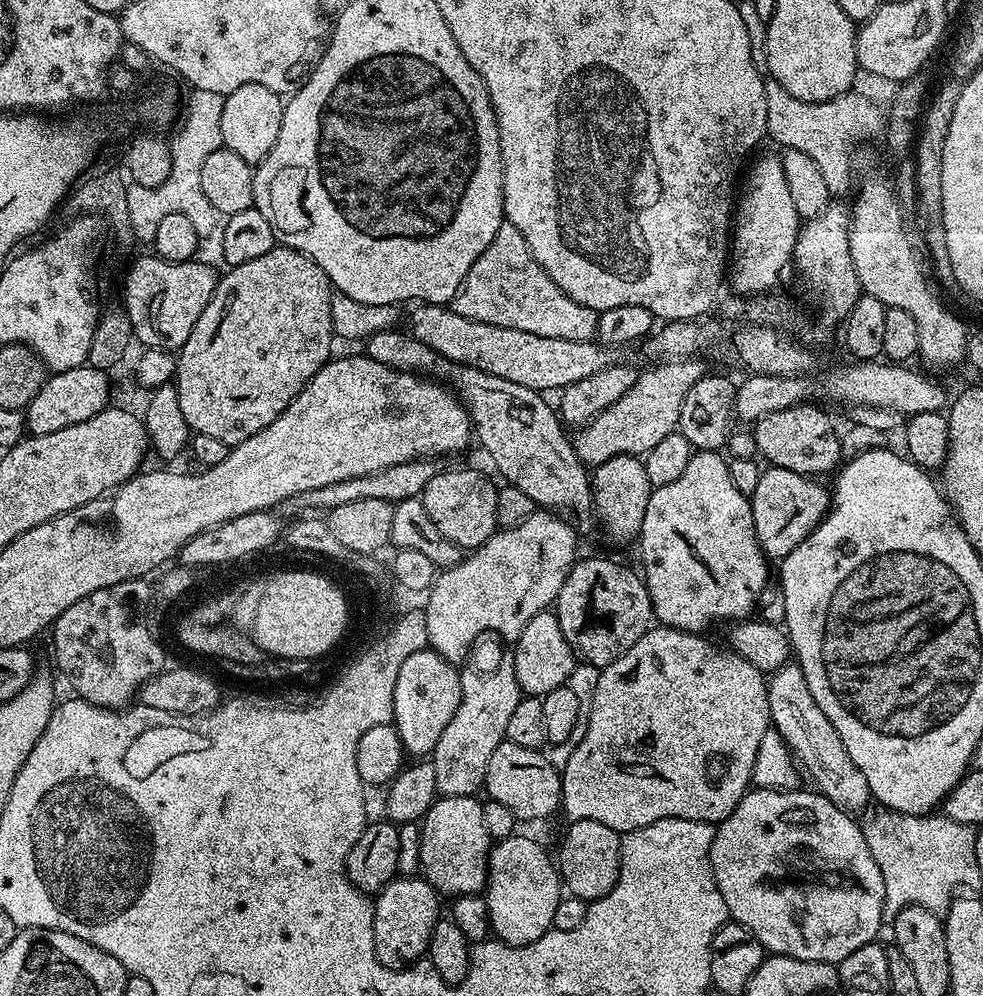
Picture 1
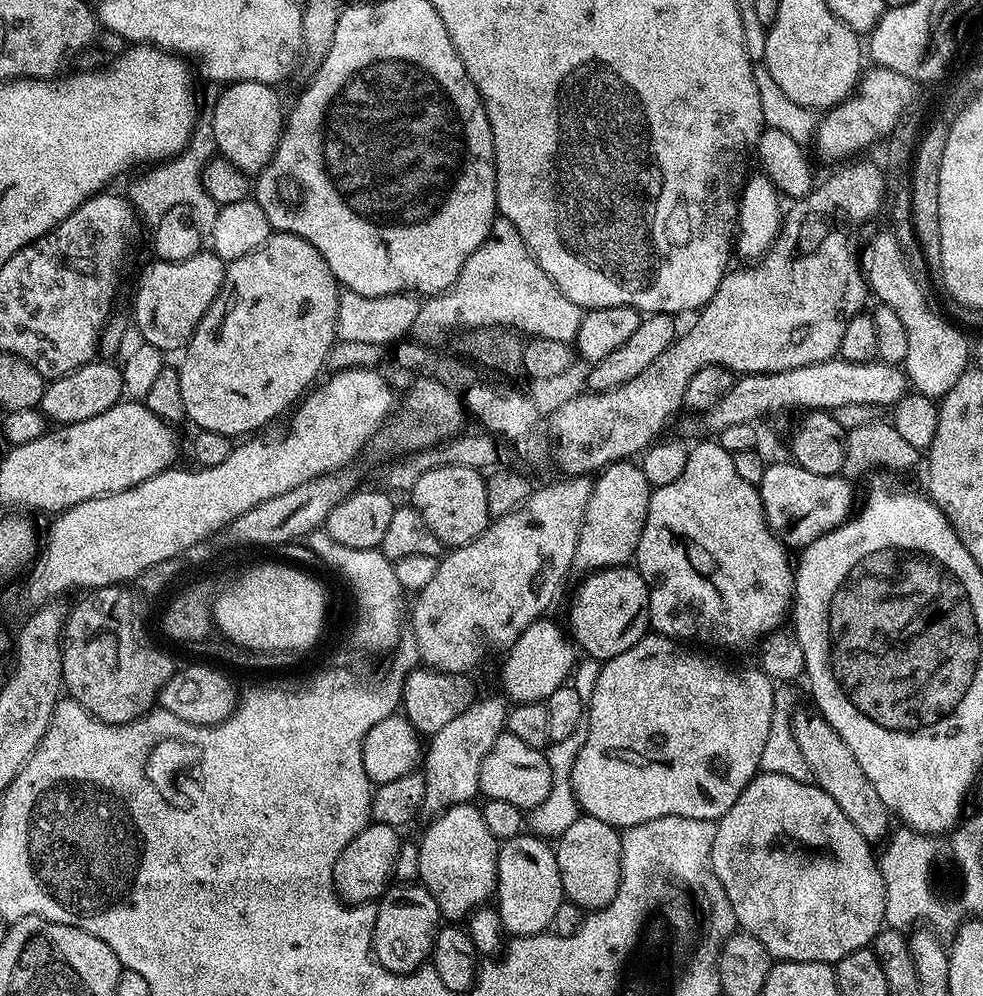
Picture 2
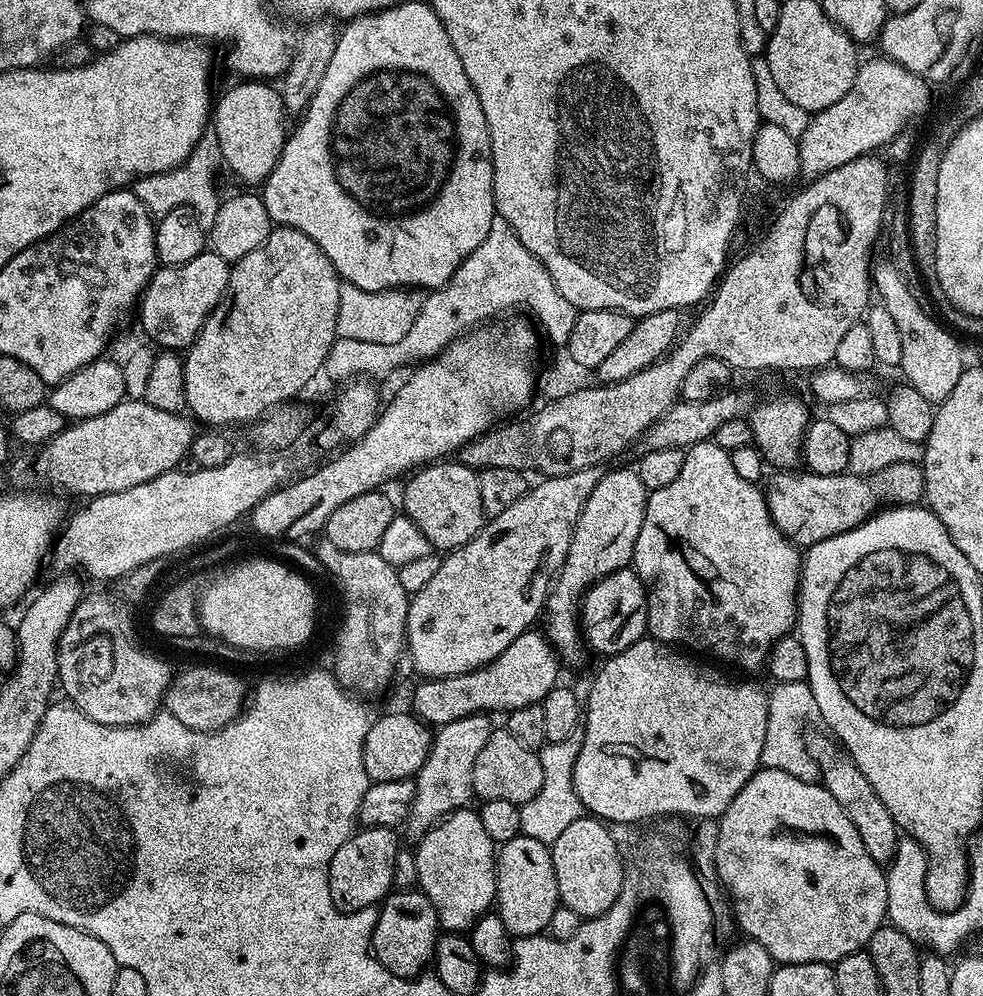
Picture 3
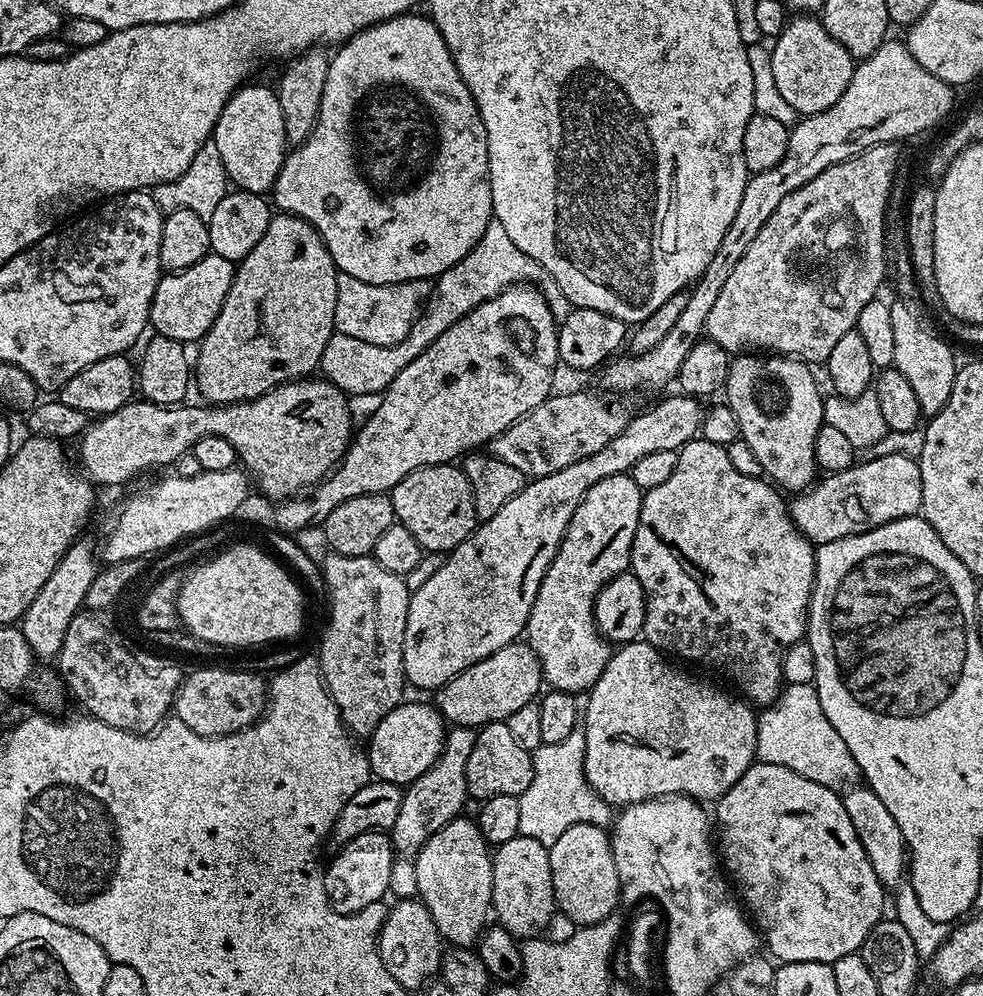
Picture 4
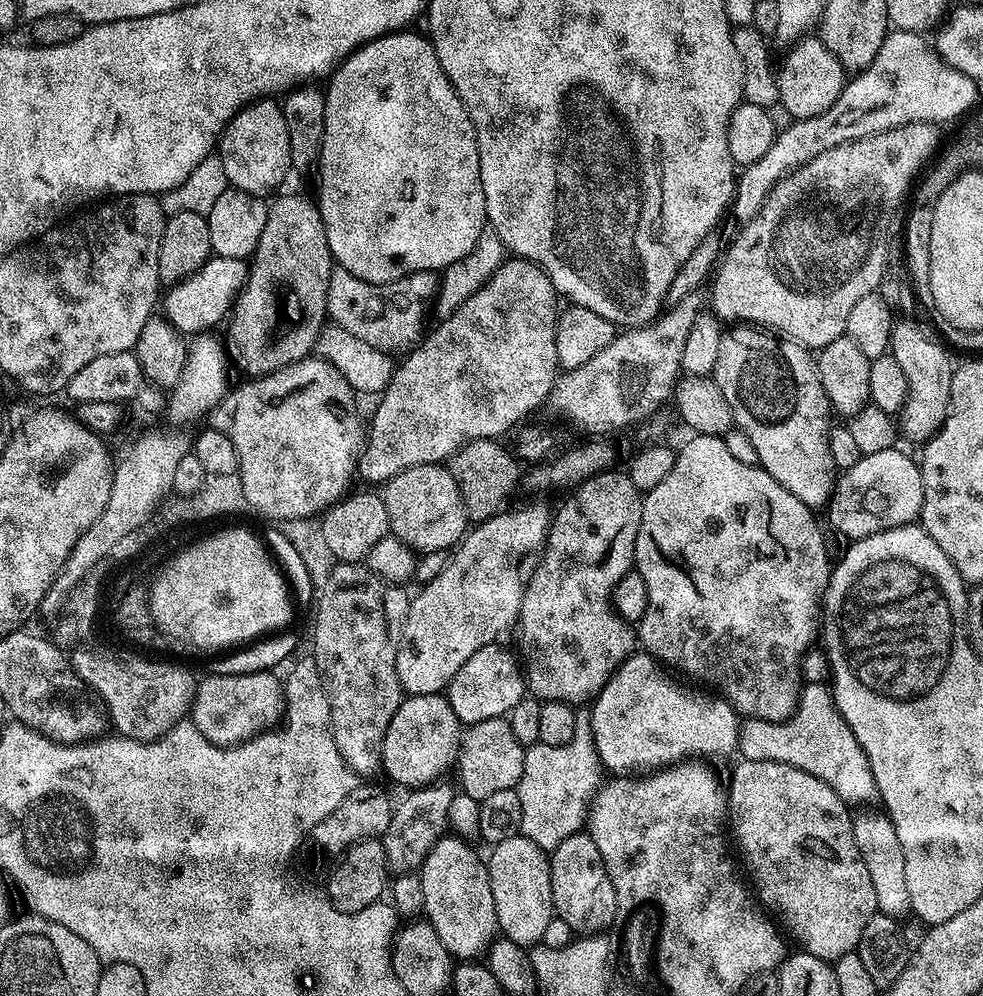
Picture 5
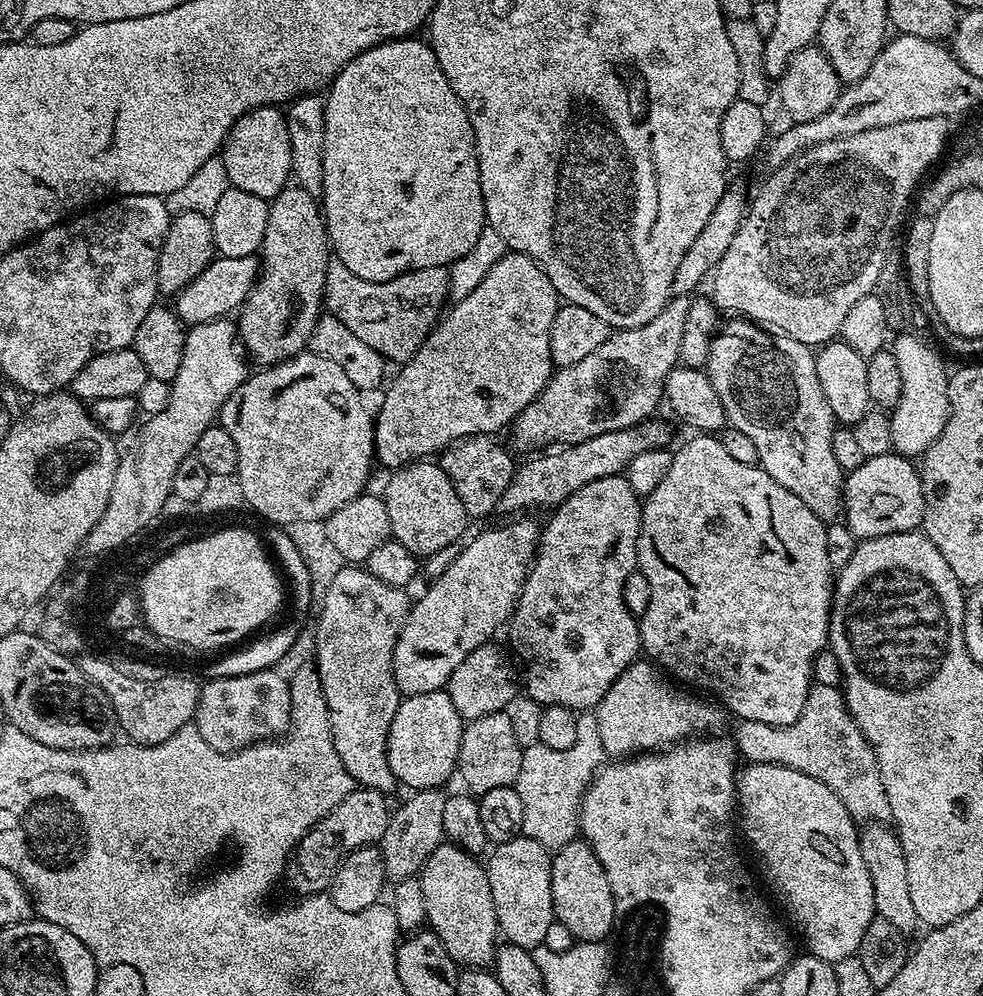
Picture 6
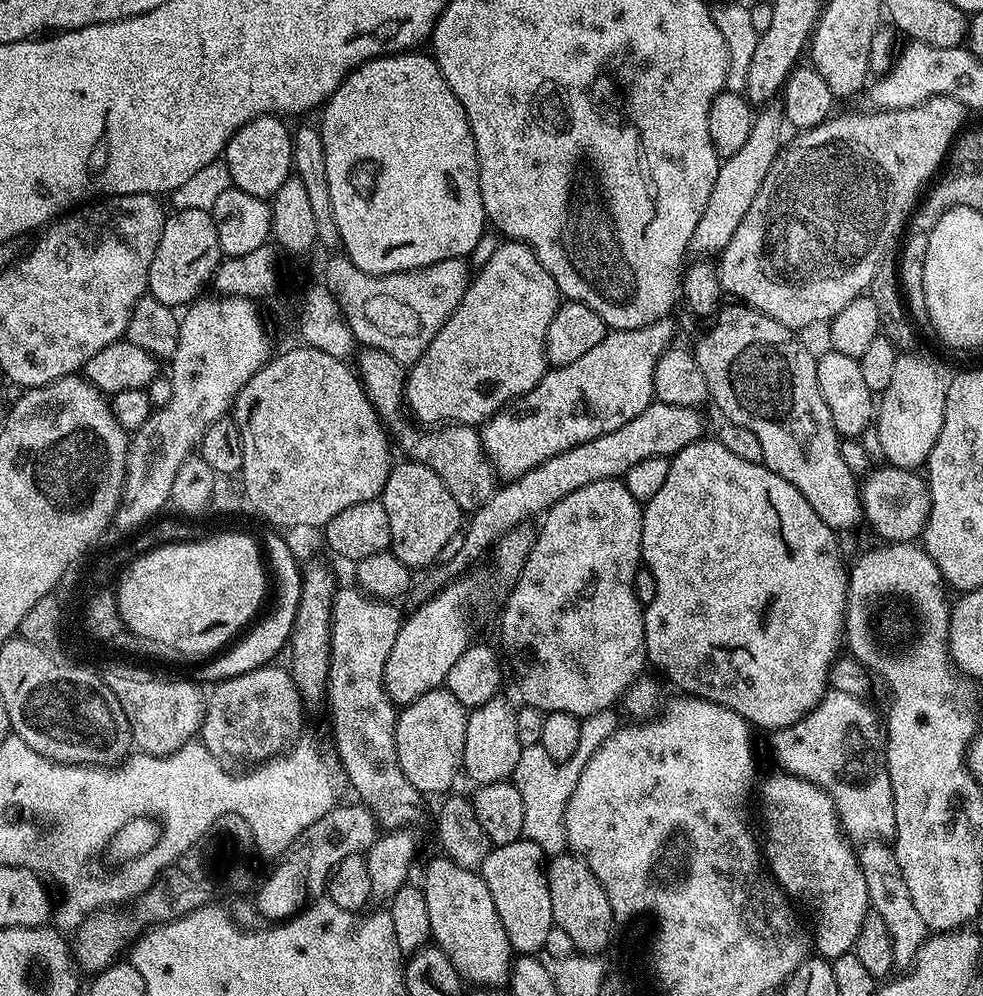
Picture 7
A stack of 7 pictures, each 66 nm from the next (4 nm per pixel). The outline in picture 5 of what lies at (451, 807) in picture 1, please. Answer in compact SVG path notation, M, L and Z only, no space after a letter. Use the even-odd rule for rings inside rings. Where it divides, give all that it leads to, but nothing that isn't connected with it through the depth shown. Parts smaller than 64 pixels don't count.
M445 834L426 854L424 864L418 869L422 882L422 898L424 899L423 915L428 923L438 930L438 938L442 938L442 946L457 961L472 962L487 953L489 944L497 935L496 911L494 910L494 894L490 894L490 874L483 855L479 856L471 848L467 839L456 834Z

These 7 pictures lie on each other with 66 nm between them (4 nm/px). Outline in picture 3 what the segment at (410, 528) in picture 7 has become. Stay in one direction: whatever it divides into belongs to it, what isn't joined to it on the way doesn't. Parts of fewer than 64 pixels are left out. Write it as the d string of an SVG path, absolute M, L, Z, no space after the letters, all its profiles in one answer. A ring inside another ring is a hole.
M432 462L419 470L413 471L407 477L407 480L409 479L408 485L404 488L404 508L402 504L403 515L409 516L418 526L418 530L422 530L422 534L426 534L426 538L430 538L432 547L436 550L441 550L440 548L444 548L443 550L461 548L463 544L473 540L486 523L477 469L468 468L459 462L444 463L448 462Z

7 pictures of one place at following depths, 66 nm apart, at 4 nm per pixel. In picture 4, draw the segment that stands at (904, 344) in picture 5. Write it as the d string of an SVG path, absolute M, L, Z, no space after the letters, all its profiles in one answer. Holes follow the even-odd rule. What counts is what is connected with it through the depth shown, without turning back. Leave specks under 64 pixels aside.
M904 302L890 307L890 322L894 326L894 366L906 374L906 382L914 389L918 406L925 417L931 418L944 409L954 386L958 360L952 357L952 348L940 336L935 336Z

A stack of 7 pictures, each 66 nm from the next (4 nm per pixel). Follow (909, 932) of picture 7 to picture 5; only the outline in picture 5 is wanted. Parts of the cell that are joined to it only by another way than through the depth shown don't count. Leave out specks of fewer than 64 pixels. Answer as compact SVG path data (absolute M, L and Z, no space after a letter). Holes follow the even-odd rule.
M864 806L853 815L854 838L858 842L858 854L862 854L862 862L866 862L866 870L870 870L870 883L874 885L874 898L877 909L885 916L903 917L903 912L910 909L910 894L906 891L906 858L902 854L902 842L898 842L898 830L894 830L894 822L888 813L876 806Z

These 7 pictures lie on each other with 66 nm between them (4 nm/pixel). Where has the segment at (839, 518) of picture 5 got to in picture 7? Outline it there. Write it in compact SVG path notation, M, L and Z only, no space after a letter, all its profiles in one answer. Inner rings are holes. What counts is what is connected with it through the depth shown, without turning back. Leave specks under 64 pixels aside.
M873 467L863 477L860 488L860 507L863 519L884 542L912 542L923 537L930 514L928 482L923 475L906 468Z

